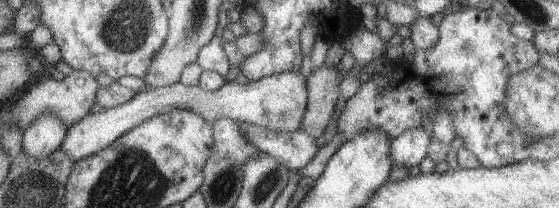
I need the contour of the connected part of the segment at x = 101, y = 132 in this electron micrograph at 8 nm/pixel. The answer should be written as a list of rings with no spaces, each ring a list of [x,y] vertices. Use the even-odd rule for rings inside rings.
[[[299,71],[271,75],[258,81],[250,81],[245,85],[229,81],[214,91],[203,90],[200,85],[187,86],[181,82],[168,87],[146,88],[138,91],[125,104],[102,109],[100,112],[89,113],[66,132],[60,148],[69,154],[73,160],[78,161],[97,154],[100,150],[108,147],[116,138],[155,115],[177,109],[189,109],[210,123],[225,117],[238,122],[253,123],[269,130],[293,132],[301,126],[307,103],[307,81]]]

